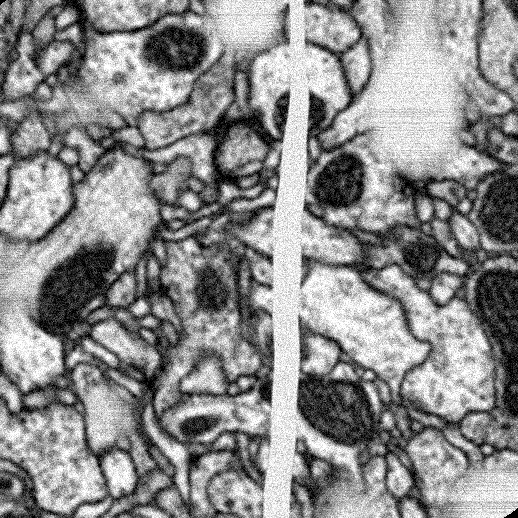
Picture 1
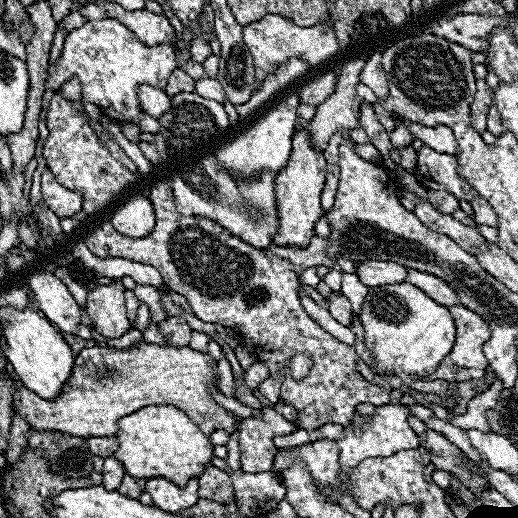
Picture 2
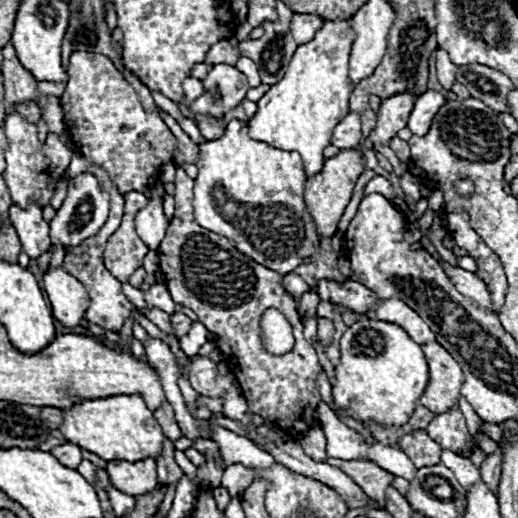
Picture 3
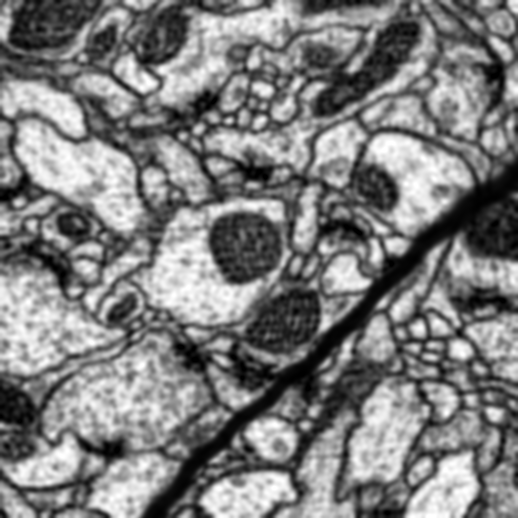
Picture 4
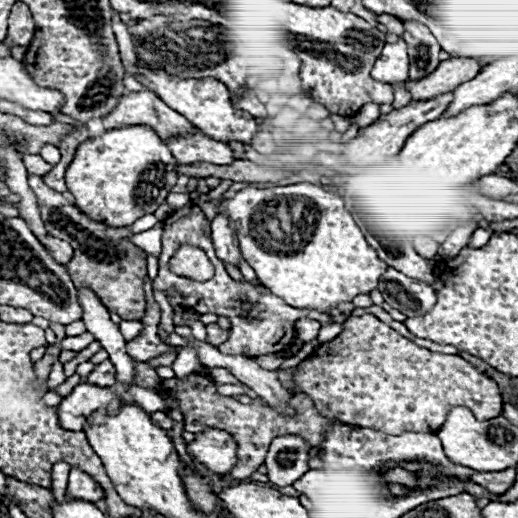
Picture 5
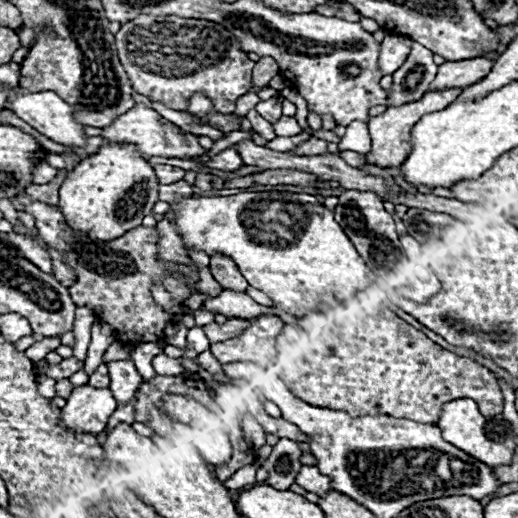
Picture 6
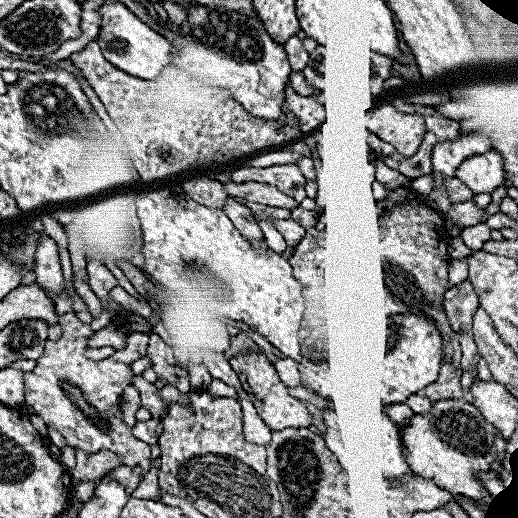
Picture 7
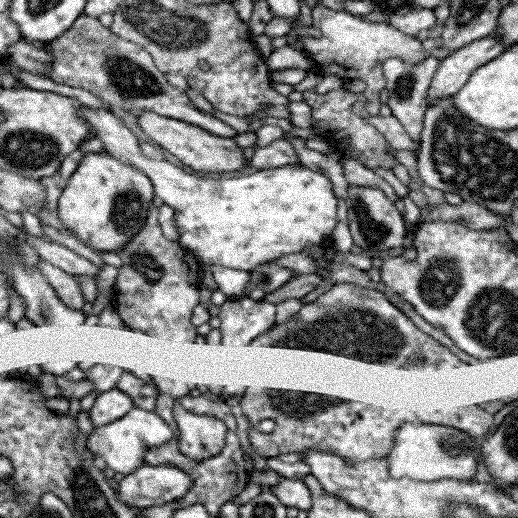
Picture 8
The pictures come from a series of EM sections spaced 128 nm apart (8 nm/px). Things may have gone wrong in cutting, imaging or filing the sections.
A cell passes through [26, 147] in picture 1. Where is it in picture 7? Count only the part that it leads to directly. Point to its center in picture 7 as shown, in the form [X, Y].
[458, 191]

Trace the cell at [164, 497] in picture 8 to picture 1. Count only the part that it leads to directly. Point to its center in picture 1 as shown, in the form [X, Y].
[90, 390]

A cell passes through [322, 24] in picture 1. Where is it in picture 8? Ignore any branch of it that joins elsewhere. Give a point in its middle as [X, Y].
[204, 151]

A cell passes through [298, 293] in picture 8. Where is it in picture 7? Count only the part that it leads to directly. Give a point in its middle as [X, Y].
[268, 195]

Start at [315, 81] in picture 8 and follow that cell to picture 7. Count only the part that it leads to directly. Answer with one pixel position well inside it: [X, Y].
[150, 400]

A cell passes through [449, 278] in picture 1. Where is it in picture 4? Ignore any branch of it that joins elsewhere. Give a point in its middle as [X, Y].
[154, 186]

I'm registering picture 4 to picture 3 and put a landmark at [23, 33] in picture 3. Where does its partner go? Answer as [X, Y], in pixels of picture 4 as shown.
[19, 478]

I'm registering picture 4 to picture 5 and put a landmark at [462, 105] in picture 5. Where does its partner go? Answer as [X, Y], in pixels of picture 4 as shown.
[59, 109]

